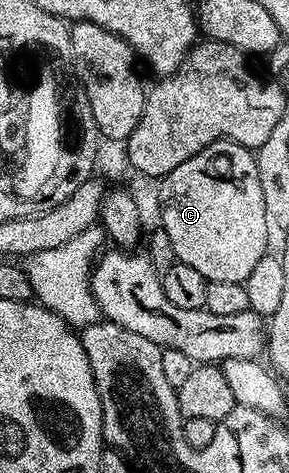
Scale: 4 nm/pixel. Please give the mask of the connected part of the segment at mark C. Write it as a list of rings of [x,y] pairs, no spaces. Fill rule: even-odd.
[[[214,142],[197,152],[197,156],[189,156],[185,164],[177,164],[160,186],[163,186],[159,190],[163,197],[161,228],[169,232],[176,259],[189,264],[189,268],[197,268],[208,282],[246,282],[257,260],[269,250],[265,199],[261,196],[255,154],[236,142]]]

